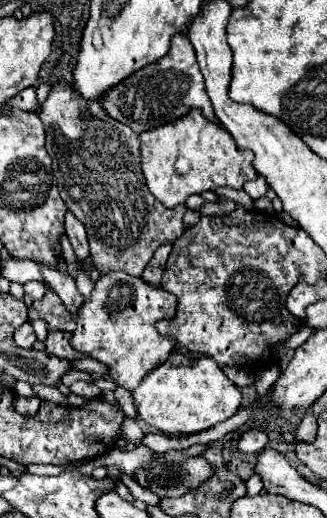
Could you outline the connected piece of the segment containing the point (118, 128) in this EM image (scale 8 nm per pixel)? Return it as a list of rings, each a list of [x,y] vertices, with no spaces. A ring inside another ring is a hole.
[[[66,81],[52,87],[48,99],[42,103],[40,119],[46,127],[46,149],[54,163],[54,175],[60,187],[60,195],[76,219],[82,221],[90,241],[90,259],[100,273],[126,271],[142,275],[154,251],[164,243],[174,243],[182,233],[182,215],[186,203],[166,209],[156,197],[152,197],[140,167],[140,137],[122,123],[116,123],[98,101],[82,99]]]

